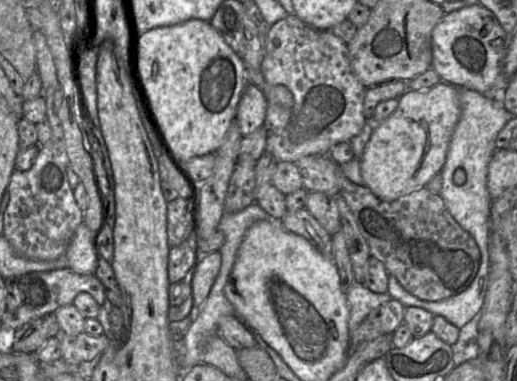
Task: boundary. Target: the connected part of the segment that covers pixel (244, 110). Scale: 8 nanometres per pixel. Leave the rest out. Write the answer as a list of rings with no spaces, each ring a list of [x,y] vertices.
[[[248,83],[237,106],[235,121],[243,137],[262,127],[265,121],[268,101],[256,85]]]

